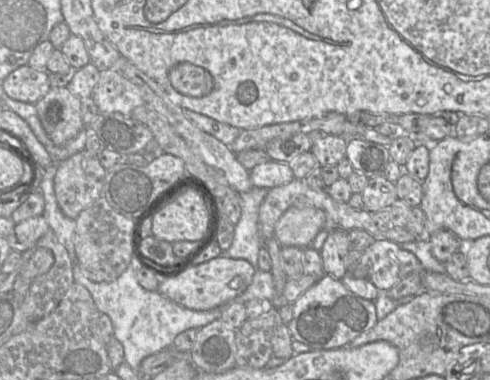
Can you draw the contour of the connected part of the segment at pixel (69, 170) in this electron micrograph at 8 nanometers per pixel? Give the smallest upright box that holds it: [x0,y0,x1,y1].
[54,149,106,219]

